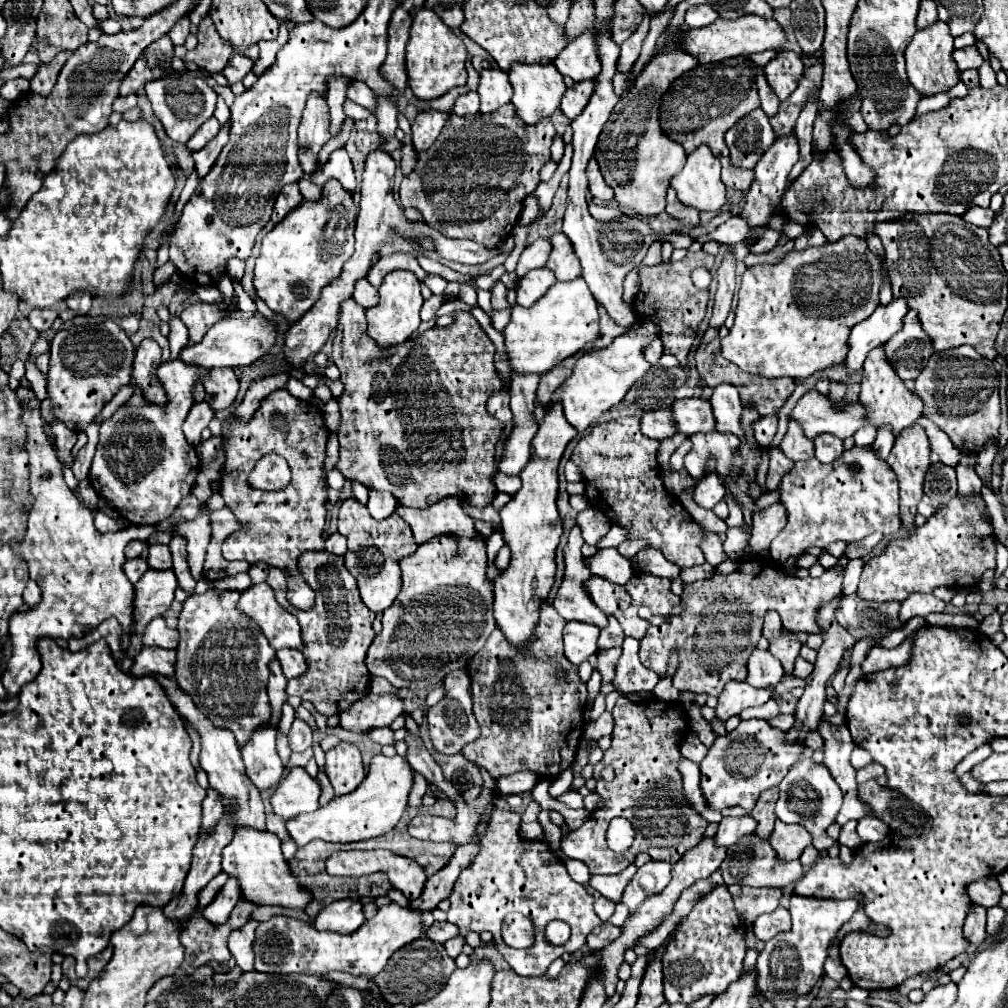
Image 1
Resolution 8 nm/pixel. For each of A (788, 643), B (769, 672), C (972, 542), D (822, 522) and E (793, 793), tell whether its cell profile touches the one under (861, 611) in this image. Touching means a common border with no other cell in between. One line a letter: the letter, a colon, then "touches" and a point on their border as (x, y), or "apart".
A: apart
B: apart
C: touches (877, 600)
D: apart
E: apart

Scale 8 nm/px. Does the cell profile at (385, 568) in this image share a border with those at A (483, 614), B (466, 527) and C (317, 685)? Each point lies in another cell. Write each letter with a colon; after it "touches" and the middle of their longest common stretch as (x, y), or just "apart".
A: touches (400, 578)
B: touches (411, 529)
C: touches (357, 586)

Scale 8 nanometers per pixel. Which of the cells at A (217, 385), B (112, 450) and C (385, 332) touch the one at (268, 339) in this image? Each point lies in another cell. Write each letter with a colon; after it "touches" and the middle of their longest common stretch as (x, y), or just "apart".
A: touches (220, 367)
B: touches (193, 364)
C: apart

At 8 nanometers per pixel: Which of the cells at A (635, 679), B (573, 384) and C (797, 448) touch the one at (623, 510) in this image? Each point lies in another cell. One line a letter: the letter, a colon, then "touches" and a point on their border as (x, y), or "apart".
A: apart
B: touches (588, 428)
C: apart

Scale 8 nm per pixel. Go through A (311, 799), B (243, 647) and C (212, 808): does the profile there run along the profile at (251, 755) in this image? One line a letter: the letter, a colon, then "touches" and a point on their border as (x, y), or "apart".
A: touches (280, 778)
B: touches (252, 731)
C: apart

